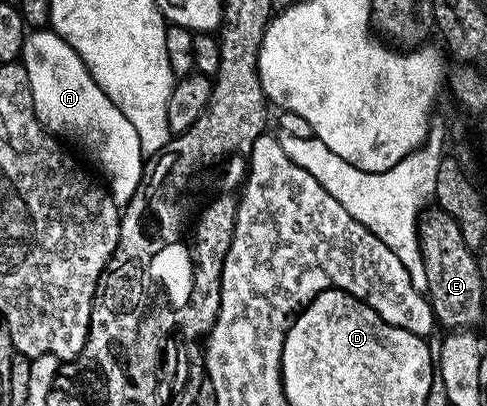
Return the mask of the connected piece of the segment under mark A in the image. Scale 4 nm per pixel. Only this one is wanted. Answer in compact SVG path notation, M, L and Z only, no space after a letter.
M33 29L26 34L20 62L27 69L37 120L58 139L70 144L73 142L74 148L82 147L97 162L98 169L109 178L109 194L118 208L125 208L137 191L143 174L143 156L135 125L131 125L115 101L111 101L111 97L99 89L83 57L79 57L79 53L75 53L75 49L71 49L71 45L67 45L67 41L52 29Z

